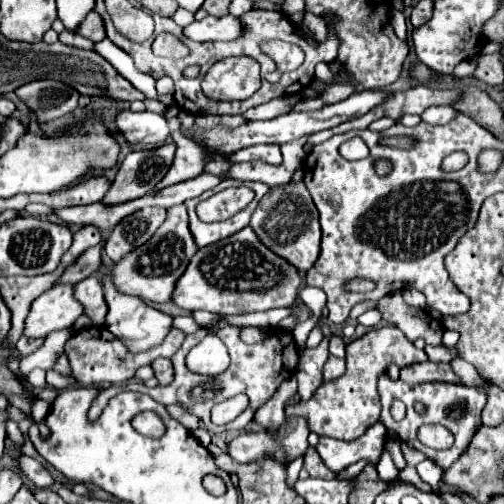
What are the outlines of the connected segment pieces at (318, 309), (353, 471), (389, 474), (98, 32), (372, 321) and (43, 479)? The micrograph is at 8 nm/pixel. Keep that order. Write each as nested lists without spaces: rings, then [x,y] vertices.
[[[304,285],[300,289],[300,299],[314,313],[314,317],[322,315],[322,309],[326,307],[326,293],[320,287],[308,287],[308,285]]]
[[[363,459],[355,464],[350,465],[347,469],[342,470],[336,474],[336,479],[350,479],[358,475],[362,469],[368,464],[368,461]]]
[[[384,453],[384,455],[380,457],[376,469],[378,469],[378,477],[380,477],[382,481],[392,481],[392,479],[396,479],[396,477],[400,475],[398,467],[394,465],[394,461],[392,461],[392,457],[390,457],[388,453]]]
[[[92,11],[88,13],[88,19],[84,19],[84,23],[80,25],[80,31],[78,31],[82,37],[88,37],[92,41],[102,41],[106,37],[106,31],[104,31],[104,21],[102,17]]]
[[[368,309],[366,313],[362,313],[362,315],[358,317],[358,323],[366,325],[366,327],[374,327],[374,325],[378,325],[380,321],[382,321],[382,313],[380,313],[378,309]]]
[[[22,455],[20,457],[20,471],[34,483],[36,488],[52,487],[52,475],[36,459]]]

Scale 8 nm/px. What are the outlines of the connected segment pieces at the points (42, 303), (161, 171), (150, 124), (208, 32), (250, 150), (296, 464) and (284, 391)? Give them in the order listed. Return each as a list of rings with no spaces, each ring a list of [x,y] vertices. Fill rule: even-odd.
[[[58,283],[32,303],[24,335],[32,339],[46,337],[50,331],[72,327],[82,313],[84,307],[74,297],[74,285]]]
[[[166,143],[156,149],[128,153],[122,165],[118,167],[118,175],[104,195],[100,203],[118,205],[138,197],[144,197],[164,179],[168,173],[172,159],[176,153],[176,143]]]
[[[120,111],[114,123],[116,123],[116,131],[124,135],[128,143],[160,145],[168,137],[168,123],[160,113]]]
[[[234,15],[206,17],[184,27],[184,33],[194,41],[234,41],[244,35],[244,25]]]
[[[270,143],[270,145],[252,145],[246,147],[242,151],[236,151],[230,161],[232,163],[240,163],[240,161],[264,161],[264,163],[272,163],[272,165],[280,165],[282,163],[282,153],[280,153],[280,145]]]
[[[298,457],[296,461],[292,461],[288,467],[286,467],[286,481],[288,481],[288,487],[292,489],[292,485],[298,481],[298,473],[302,469],[302,457]]]
[[[282,382],[276,393],[268,400],[268,403],[256,411],[254,421],[258,425],[262,425],[264,429],[272,429],[272,427],[282,425],[286,402],[293,397],[297,388],[297,382]]]

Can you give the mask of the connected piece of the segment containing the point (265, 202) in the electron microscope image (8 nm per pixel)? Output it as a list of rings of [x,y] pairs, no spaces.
[[[300,181],[298,185],[296,183],[288,183],[288,185],[282,185],[282,187],[272,187],[268,191],[268,195],[264,195],[264,199],[258,203],[258,209],[256,213],[252,215],[252,221],[250,221],[250,227],[256,231],[256,235],[260,237],[260,241],[270,247],[272,251],[276,251],[276,255],[288,259],[294,267],[300,267],[300,271],[308,271],[318,255],[320,255],[320,223],[318,223],[318,209],[306,189],[306,185]]]

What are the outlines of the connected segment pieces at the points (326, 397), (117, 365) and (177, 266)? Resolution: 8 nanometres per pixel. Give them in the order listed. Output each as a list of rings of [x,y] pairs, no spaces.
[[[392,325],[372,329],[364,337],[346,345],[346,373],[340,379],[320,385],[310,401],[286,407],[286,415],[304,415],[308,419],[310,431],[318,433],[320,437],[354,441],[364,435],[364,431],[376,423],[376,419],[380,419],[382,403],[378,395],[378,377],[388,369],[388,365],[396,363],[402,369],[426,359],[428,355],[416,349],[400,329]]]
[[[90,327],[90,329],[82,329],[76,331],[68,341],[66,341],[66,355],[72,367],[74,377],[84,385],[84,387],[96,387],[102,383],[126,383],[134,377],[136,369],[140,369],[142,365],[150,365],[154,359],[158,357],[172,357],[178,349],[180,343],[184,341],[184,333],[180,329],[170,329],[166,339],[152,347],[150,351],[144,351],[142,355],[132,355],[132,351],[128,351],[128,347],[114,335],[110,335],[106,331],[106,327]]]
[[[176,205],[168,209],[166,221],[160,225],[156,235],[148,243],[144,243],[144,247],[138,247],[136,251],[132,251],[132,255],[126,255],[114,267],[102,265],[100,275],[108,271],[108,275],[116,279],[116,287],[120,287],[120,291],[124,291],[126,295],[134,295],[154,303],[170,303],[176,281],[182,277],[182,273],[186,271],[196,251],[198,251],[198,245],[194,243],[194,237],[188,229],[188,213],[184,211],[184,205]]]

